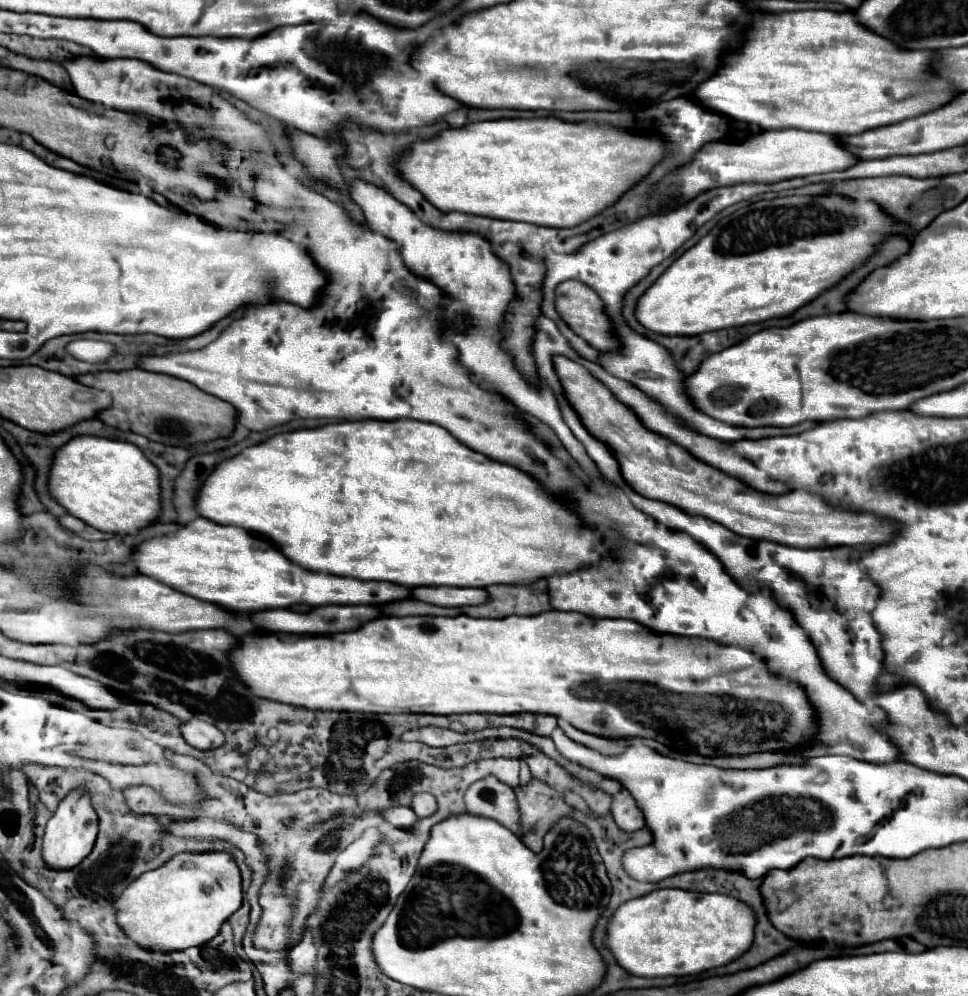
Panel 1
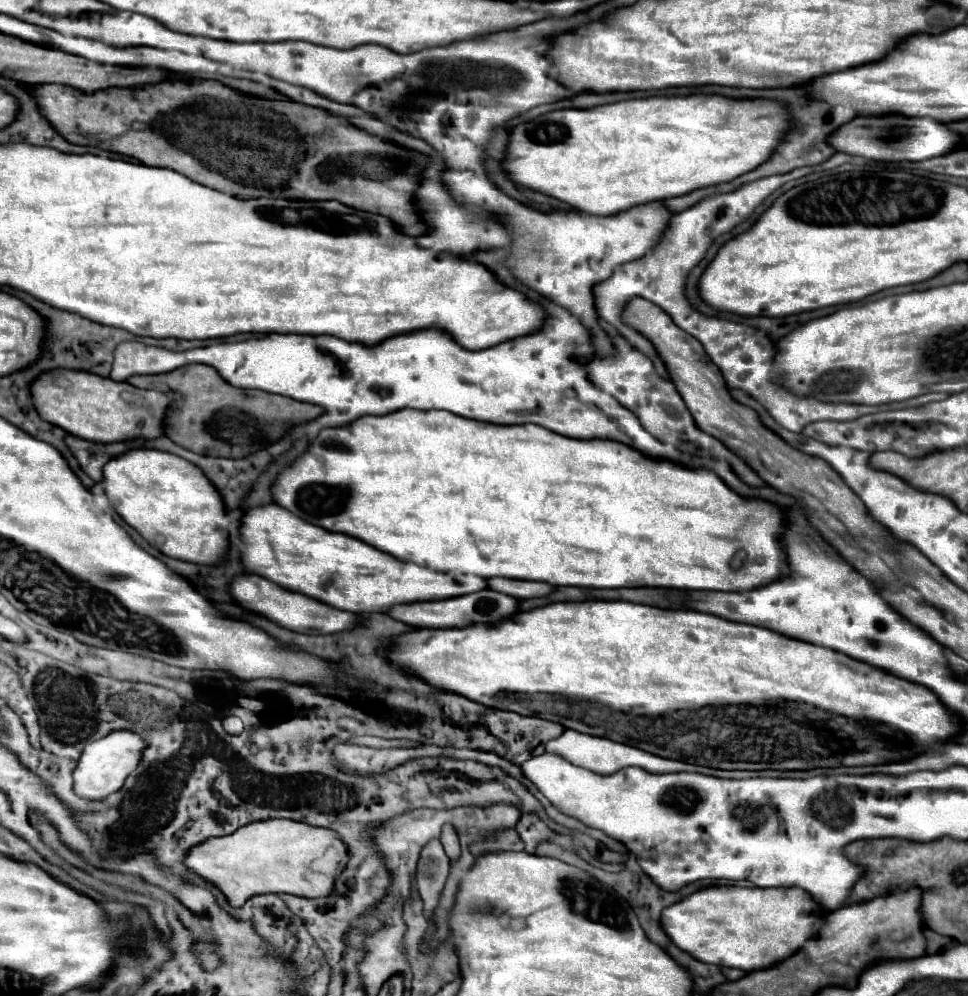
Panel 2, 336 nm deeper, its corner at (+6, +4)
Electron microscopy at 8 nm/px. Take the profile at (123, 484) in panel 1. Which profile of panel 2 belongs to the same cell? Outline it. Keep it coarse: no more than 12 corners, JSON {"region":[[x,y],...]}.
{"region":[[136,449],[104,467],[122,519],[164,555],[224,563],[222,495]]}

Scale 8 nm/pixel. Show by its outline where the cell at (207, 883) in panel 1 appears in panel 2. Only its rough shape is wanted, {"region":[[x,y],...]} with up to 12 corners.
{"region":[[248,823],[192,847],[186,865],[232,907],[262,893],[328,897],[338,833]]}

